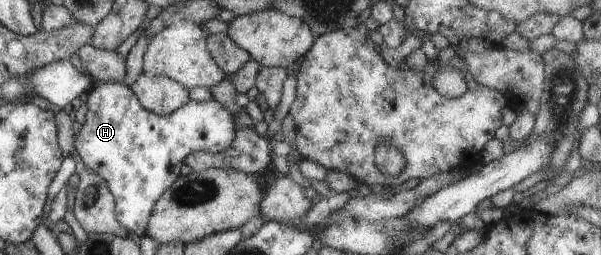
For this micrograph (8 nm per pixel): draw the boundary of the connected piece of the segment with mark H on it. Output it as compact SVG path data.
M103 82L85 96L88 111L85 123L76 136L74 147L83 163L108 183L115 196L115 215L117 221L127 230L139 237L146 235L149 216L165 189L169 189L180 176L179 170L190 153L198 151L225 151L235 139L237 126L229 109L214 98L198 102L189 100L169 115L160 116L141 105L139 98L121 82Z

